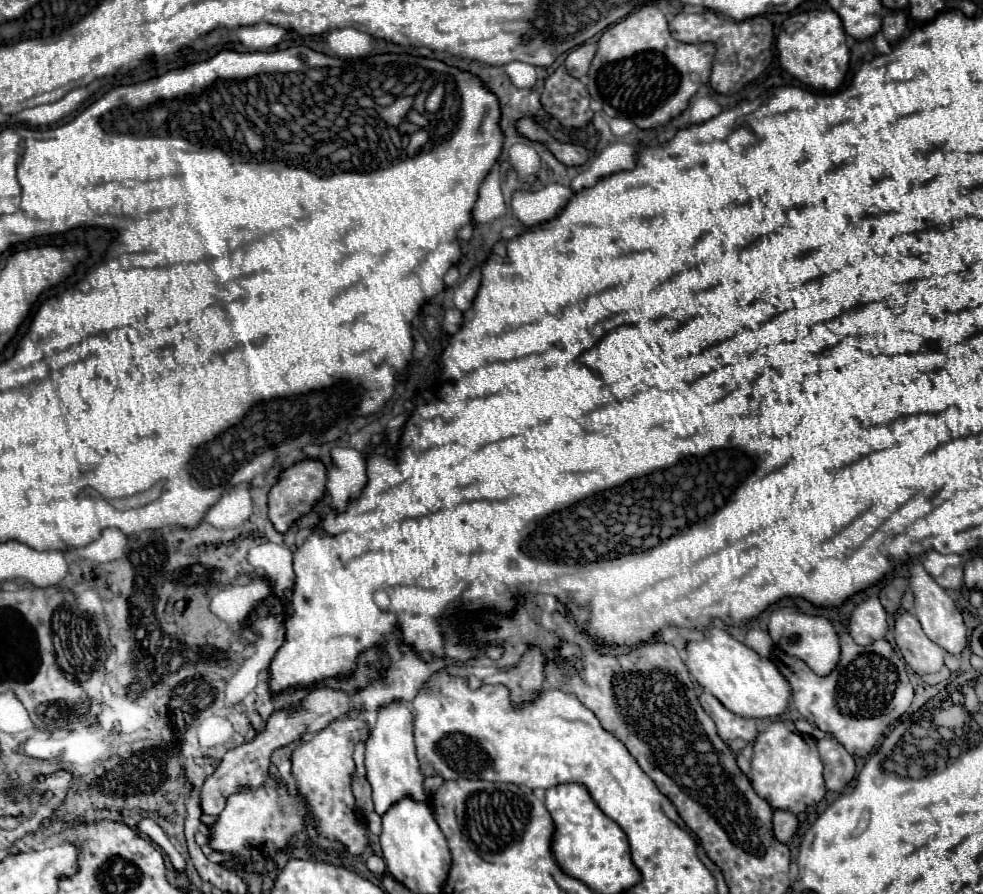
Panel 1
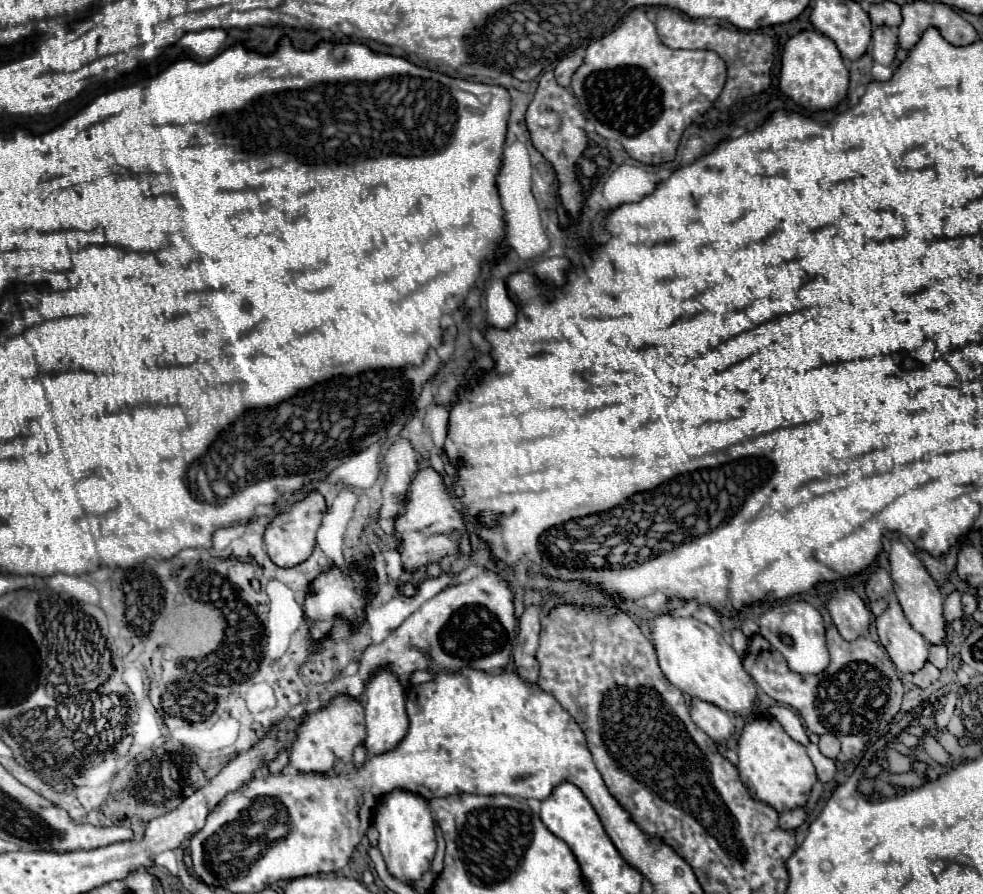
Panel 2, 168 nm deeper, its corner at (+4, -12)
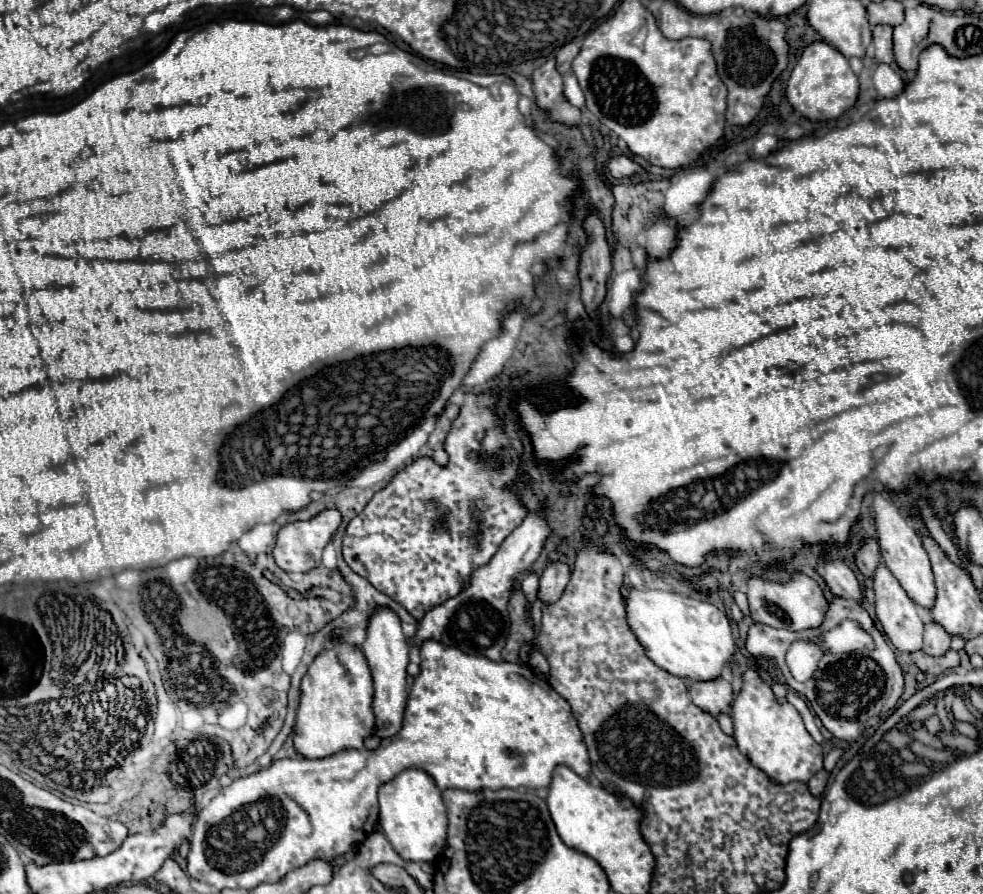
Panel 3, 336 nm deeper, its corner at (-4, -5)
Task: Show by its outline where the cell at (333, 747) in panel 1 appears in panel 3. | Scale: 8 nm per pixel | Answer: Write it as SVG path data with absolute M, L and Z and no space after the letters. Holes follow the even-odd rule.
M334 631L334 637L338 639L334 649L322 651L302 679L302 697L292 739L296 751L306 759L330 757L346 747L364 747L364 739L374 733L370 707L374 689L366 657L362 651L342 641L340 631Z

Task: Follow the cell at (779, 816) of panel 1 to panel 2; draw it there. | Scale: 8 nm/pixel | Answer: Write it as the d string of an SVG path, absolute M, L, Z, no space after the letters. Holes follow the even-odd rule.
M804 806L788 810L788 812L780 814L780 826L786 828L786 830L794 830L794 828L798 828L806 820L806 816L808 816L808 810Z

